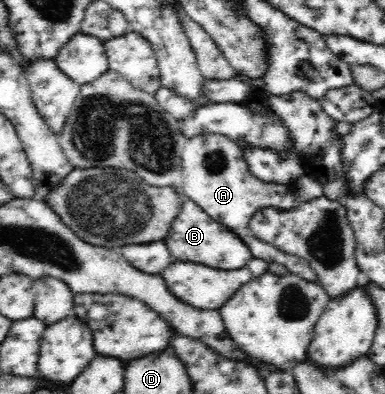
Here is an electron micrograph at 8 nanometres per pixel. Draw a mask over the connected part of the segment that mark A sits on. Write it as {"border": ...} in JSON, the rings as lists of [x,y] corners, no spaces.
{"border":[[[199,134],[189,138],[182,153],[183,194],[193,200],[201,210],[211,219],[223,223],[233,233],[243,237],[243,243],[251,249],[253,257],[265,259],[267,263],[285,265],[291,274],[295,274],[307,281],[316,282],[317,274],[313,272],[309,262],[281,251],[267,242],[261,243],[249,229],[249,220],[260,209],[266,207],[291,209],[295,203],[295,185],[276,184],[263,181],[247,170],[247,162],[243,158],[243,150],[239,148],[239,141],[232,140],[223,134]]]}

